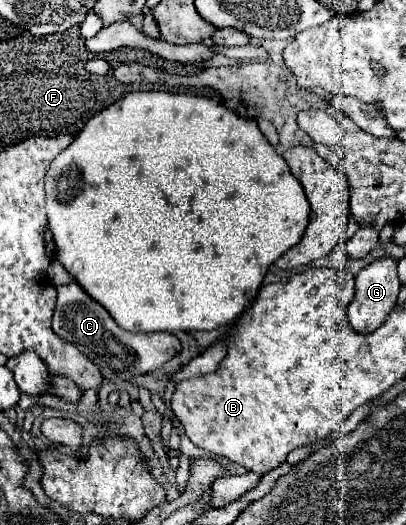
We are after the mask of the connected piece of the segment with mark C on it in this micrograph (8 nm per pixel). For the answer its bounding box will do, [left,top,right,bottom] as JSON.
[53,282,181,382]

